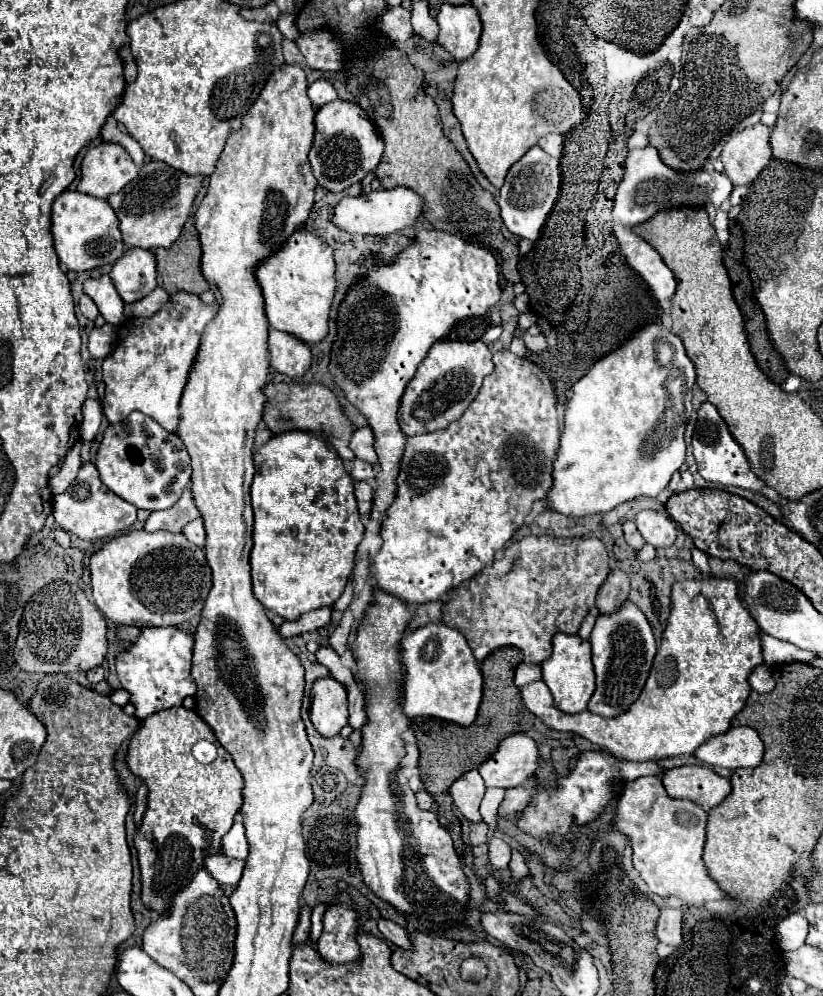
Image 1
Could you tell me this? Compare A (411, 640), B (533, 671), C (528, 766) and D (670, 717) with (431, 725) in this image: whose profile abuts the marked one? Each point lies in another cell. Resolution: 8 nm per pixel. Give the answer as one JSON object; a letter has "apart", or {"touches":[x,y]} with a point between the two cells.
{"A":{"touches":[477,710]},"B":{"touches":[514,676]},"C":{"touches":[491,754]},"D":{"touches":[524,703]}}

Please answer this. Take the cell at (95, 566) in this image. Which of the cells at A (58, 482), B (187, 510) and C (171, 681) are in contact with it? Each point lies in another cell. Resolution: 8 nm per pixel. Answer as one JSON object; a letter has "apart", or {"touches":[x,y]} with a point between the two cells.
{"A":"apart","B":{"touches":[162,530]},"C":{"touches":[159,626]}}

